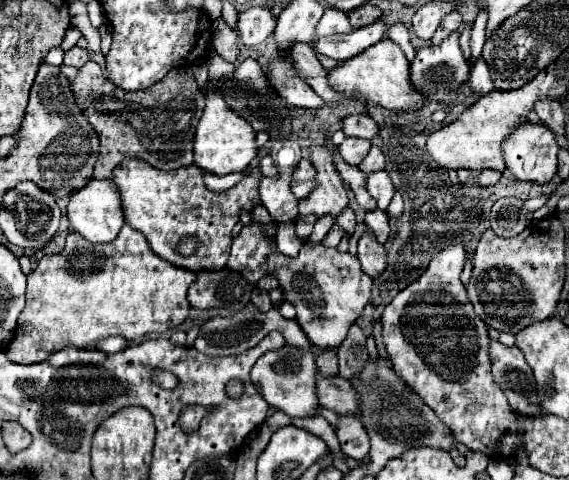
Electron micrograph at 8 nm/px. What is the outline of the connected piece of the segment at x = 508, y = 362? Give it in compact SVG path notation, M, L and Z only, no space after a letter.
M491 339L489 355L491 355L493 379L507 395L511 411L515 411L517 415L537 413L539 405L535 397L535 379L521 349L507 347Z

